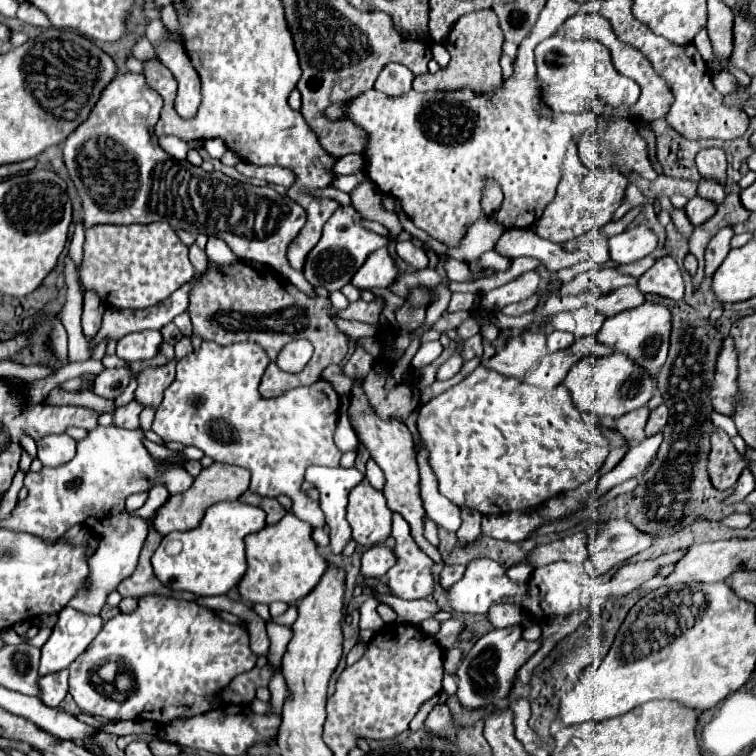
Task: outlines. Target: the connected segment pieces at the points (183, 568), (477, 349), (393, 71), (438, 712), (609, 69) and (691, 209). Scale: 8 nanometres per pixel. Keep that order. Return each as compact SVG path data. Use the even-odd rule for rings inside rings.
M218 502L208 508L200 526L188 532L170 532L152 556L158 580L172 590L188 590L198 596L222 596L236 588L246 574L244 536L266 526L266 512L244 502ZM170 544L180 544L174 548Z
M476 334L464 342L462 356L464 356L464 360L472 360L474 356L482 356L482 336L480 334Z
M388 64L374 82L374 88L388 96L402 96L412 88L414 74L402 64Z
M448 704L434 706L434 710L426 718L426 728L436 736L444 736L444 738L454 738L456 736L456 730L452 728Z
M554 34L542 40L536 50L538 78L546 84L546 102L558 112L584 112L586 104L598 96L610 106L632 106L640 96L640 88L632 78L618 74L610 62L610 52L596 40L566 40Z
M694 196L688 200L686 204L686 214L692 222L692 226L700 226L702 222L706 222L708 218L712 218L716 214L716 202L708 202L706 198L700 198L700 196Z

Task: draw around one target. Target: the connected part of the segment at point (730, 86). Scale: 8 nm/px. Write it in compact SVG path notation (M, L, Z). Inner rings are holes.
M718 72L718 74L714 76L714 86L716 86L724 96L738 92L736 78L734 78L732 74L728 74L728 72Z

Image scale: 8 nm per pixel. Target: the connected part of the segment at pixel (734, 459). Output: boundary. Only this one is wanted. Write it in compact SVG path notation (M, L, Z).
M722 428L712 430L710 454L708 454L708 476L716 490L730 490L744 470L744 458L738 454L730 436Z

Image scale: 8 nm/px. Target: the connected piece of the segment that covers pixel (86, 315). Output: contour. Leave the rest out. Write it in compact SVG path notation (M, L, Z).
M86 292L84 296L84 312L82 312L82 330L88 340L92 340L102 324L102 314L106 306L96 298L94 292Z

